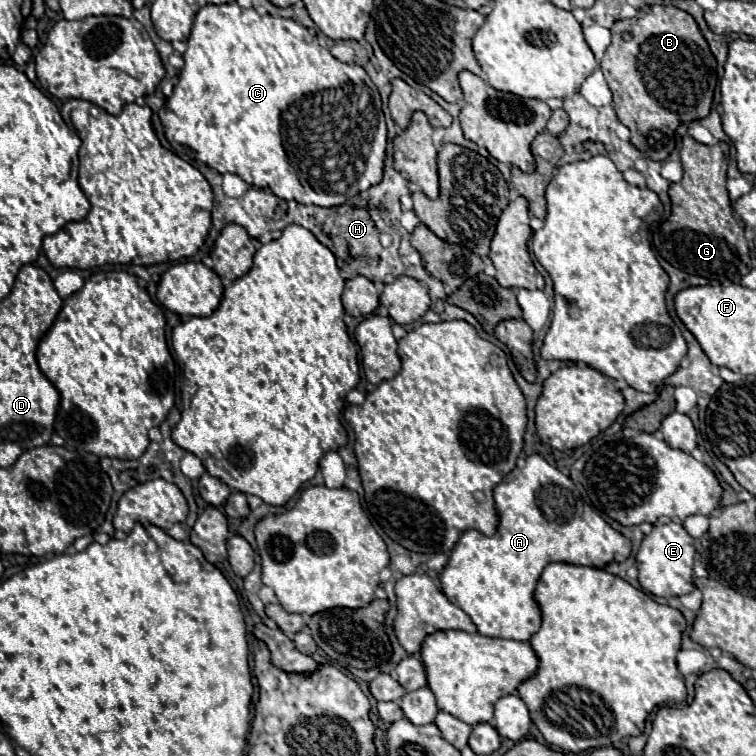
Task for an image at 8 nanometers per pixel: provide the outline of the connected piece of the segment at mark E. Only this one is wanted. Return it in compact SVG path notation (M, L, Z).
M666 522L666 524L654 524L652 532L644 536L640 550L636 554L636 566L638 566L638 582L642 590L650 592L652 596L682 596L690 594L694 590L694 538L684 530L680 522Z

